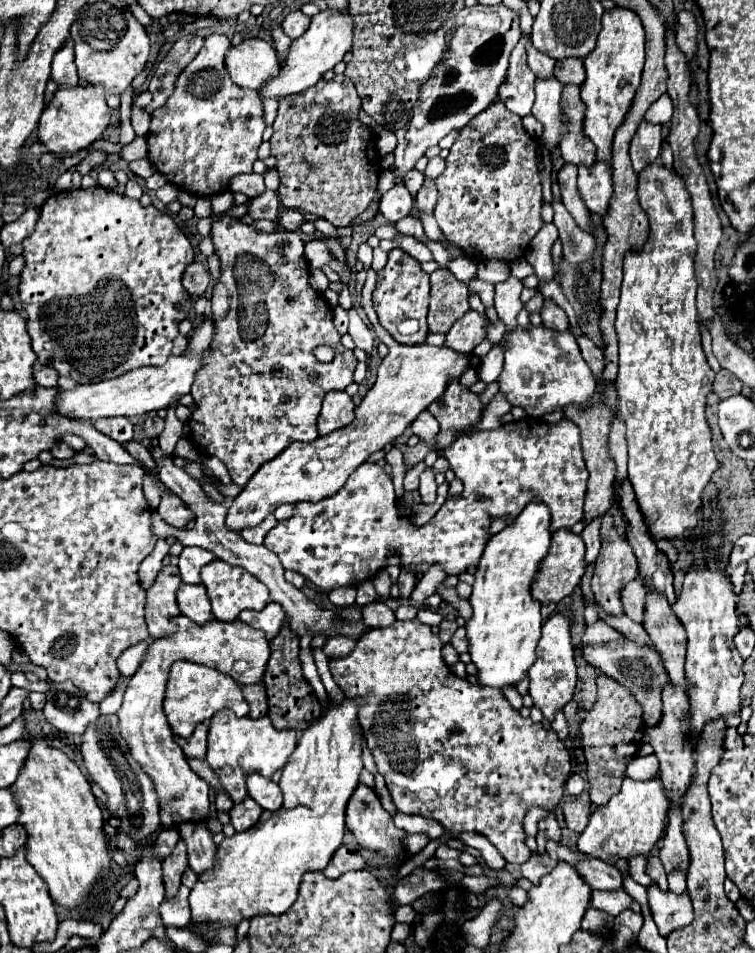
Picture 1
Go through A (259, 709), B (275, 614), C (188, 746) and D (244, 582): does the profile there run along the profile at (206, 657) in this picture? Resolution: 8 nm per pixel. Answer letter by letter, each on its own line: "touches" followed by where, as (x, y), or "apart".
A: touches (250, 684)
B: touches (254, 628)
C: touches (180, 748)
D: touches (225, 620)

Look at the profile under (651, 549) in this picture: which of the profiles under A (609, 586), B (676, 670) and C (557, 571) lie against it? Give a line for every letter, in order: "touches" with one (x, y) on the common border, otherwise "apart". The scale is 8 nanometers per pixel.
A: touches (634, 555)
B: touches (662, 594)
C: apart

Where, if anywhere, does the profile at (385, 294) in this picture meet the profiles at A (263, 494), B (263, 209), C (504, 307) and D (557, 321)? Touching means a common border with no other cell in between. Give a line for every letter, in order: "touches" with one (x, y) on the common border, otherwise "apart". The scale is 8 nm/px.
A: touches (383, 326)
B: apart
C: apart
D: apart

